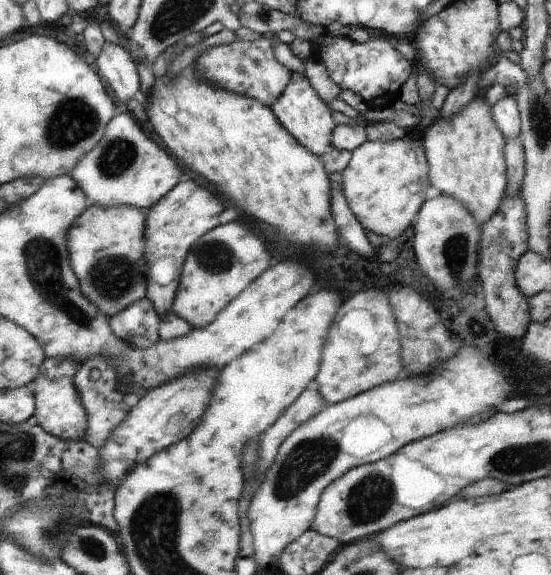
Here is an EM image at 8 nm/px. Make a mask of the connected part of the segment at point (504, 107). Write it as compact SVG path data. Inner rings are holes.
M506 93L492 106L490 115L492 115L496 127L502 131L505 140L514 139L520 135L521 117L516 94Z

